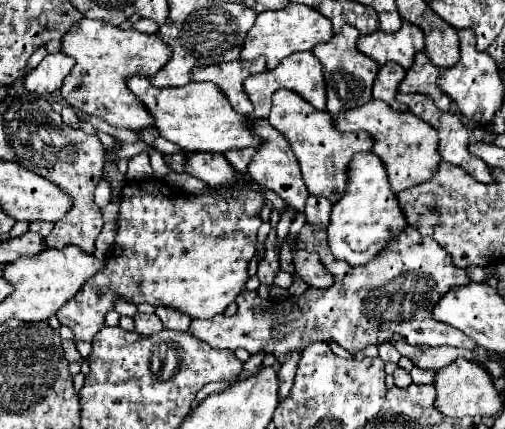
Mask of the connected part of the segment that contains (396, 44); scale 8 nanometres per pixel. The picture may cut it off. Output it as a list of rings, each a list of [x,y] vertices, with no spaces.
[[[403,22],[403,26],[393,34],[377,30],[373,34],[363,34],[357,40],[357,50],[373,58],[377,64],[383,66],[385,62],[397,62],[405,70],[411,68],[415,52],[423,50],[423,46],[425,40],[421,28],[409,22]]]

